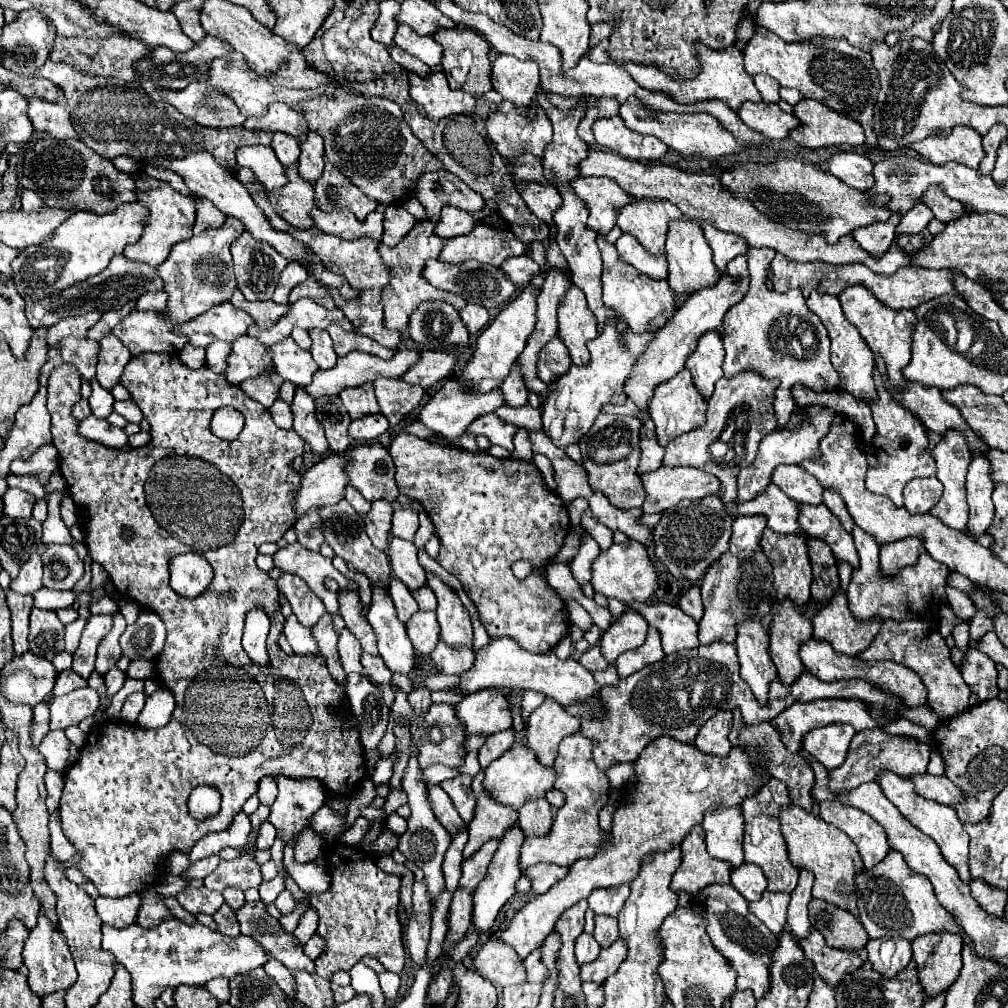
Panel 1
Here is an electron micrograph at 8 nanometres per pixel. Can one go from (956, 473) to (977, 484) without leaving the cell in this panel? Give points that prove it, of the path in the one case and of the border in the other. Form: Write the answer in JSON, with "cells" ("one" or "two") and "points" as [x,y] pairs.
{"cells":"two","points":[[967,533],[969,507],[967,502],[966,481],[967,472],[971,463],[971,458],[973,458],[973,454]]}

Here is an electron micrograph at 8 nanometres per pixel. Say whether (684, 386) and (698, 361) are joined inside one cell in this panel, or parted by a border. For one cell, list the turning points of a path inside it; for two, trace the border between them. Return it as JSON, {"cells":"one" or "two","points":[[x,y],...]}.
{"cells":"two","points":[[685,368],[692,374],[692,379],[698,393],[701,393],[704,401],[707,402]]}

